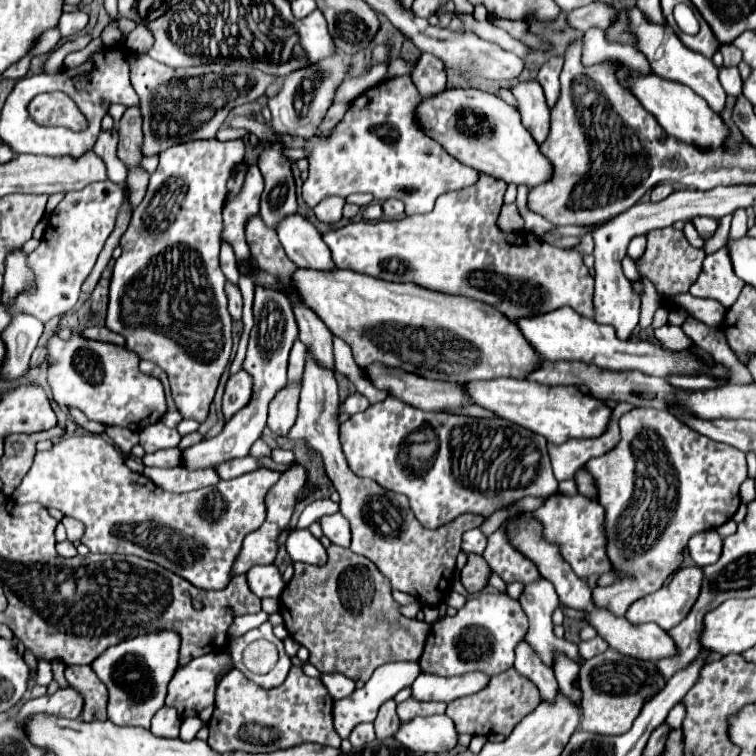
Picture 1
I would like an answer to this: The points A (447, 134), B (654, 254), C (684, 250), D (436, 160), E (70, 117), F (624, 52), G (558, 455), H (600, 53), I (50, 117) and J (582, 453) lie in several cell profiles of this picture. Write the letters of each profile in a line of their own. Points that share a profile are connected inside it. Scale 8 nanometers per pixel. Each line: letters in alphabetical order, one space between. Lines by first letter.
A
B C
D
E I
F H
G J

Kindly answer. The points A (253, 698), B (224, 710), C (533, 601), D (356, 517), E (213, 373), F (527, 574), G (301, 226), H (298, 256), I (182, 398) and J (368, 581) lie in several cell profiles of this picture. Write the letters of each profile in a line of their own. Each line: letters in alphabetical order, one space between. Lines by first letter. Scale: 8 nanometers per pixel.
A B
C
D
E I
F
G H
J

